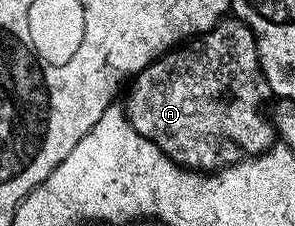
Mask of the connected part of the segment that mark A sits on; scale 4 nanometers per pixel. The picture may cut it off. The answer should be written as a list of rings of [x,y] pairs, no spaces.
[[[224,17],[216,23],[215,28],[211,31],[206,31],[204,35],[192,38],[190,41],[176,46],[174,49],[168,51],[166,55],[160,55],[144,71],[134,76],[130,87],[131,92],[127,95],[125,110],[127,112],[127,119],[133,125],[133,129],[137,129],[137,133],[141,133],[141,137],[153,141],[174,163],[178,163],[184,169],[200,173],[215,173],[224,167],[241,163],[244,159],[253,159],[256,155],[261,155],[263,152],[271,150],[273,144],[276,142],[277,132],[272,120],[268,116],[267,119],[263,116],[263,98],[268,98],[269,88],[267,86],[267,78],[264,77],[263,70],[259,64],[259,46],[255,40],[255,34],[240,19]]]

